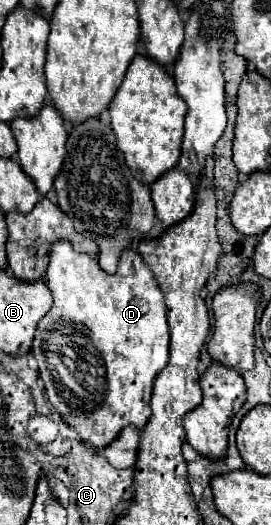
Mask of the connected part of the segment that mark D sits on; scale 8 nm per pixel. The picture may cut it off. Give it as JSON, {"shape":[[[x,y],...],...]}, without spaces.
{"shape":[[[58,241],[54,247],[52,247],[52,253],[50,253],[50,265],[48,265],[48,271],[46,271],[46,285],[48,289],[52,291],[52,297],[54,297],[54,307],[46,313],[46,317],[38,323],[38,329],[36,329],[36,337],[34,337],[34,345],[32,345],[32,355],[36,357],[38,361],[38,373],[40,373],[40,379],[44,381],[44,389],[46,389],[46,397],[48,401],[52,403],[52,407],[60,413],[60,417],[64,419],[66,425],[74,427],[80,441],[92,445],[96,451],[102,451],[104,447],[108,447],[120,433],[124,427],[128,425],[134,425],[138,429],[142,429],[146,425],[146,421],[150,419],[150,395],[152,395],[152,383],[154,383],[154,377],[166,367],[168,363],[168,323],[166,323],[166,307],[164,307],[164,297],[158,289],[158,283],[154,281],[154,275],[150,273],[148,265],[142,261],[142,257],[132,251],[132,249],[126,249],[120,257],[120,265],[118,265],[118,273],[114,275],[108,275],[100,269],[98,261],[92,257],[92,255],[84,255],[84,253],[76,253],[74,247],[68,243],[68,241]]]}

